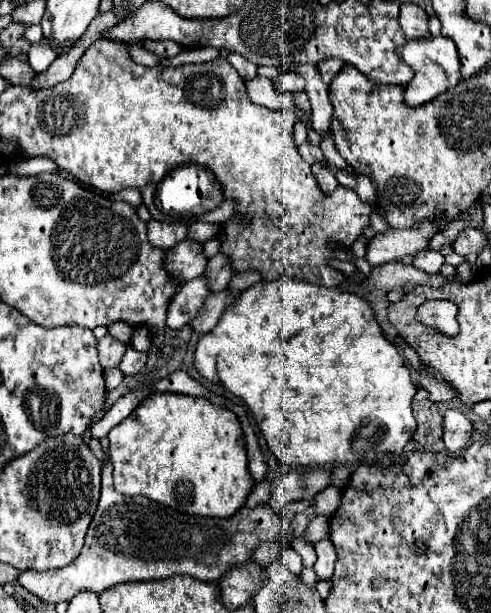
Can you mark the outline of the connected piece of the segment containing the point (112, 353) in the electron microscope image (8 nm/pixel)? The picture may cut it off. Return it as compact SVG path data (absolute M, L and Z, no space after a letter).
M104 335L102 339L98 339L98 359L102 363L104 369L110 369L110 367L118 367L124 351L126 351L126 343L118 341L116 337L112 335Z

